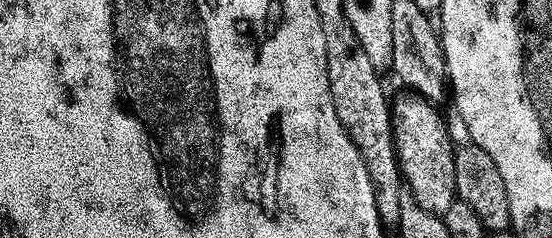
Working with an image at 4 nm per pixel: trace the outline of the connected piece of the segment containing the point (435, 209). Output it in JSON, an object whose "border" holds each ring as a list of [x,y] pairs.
{"border":[[[404,94],[391,103],[392,141],[395,144],[396,159],[402,173],[403,183],[414,194],[422,210],[430,210],[435,216],[443,217],[457,199],[454,182],[454,144],[444,134],[444,126],[431,112],[423,99]]]}

